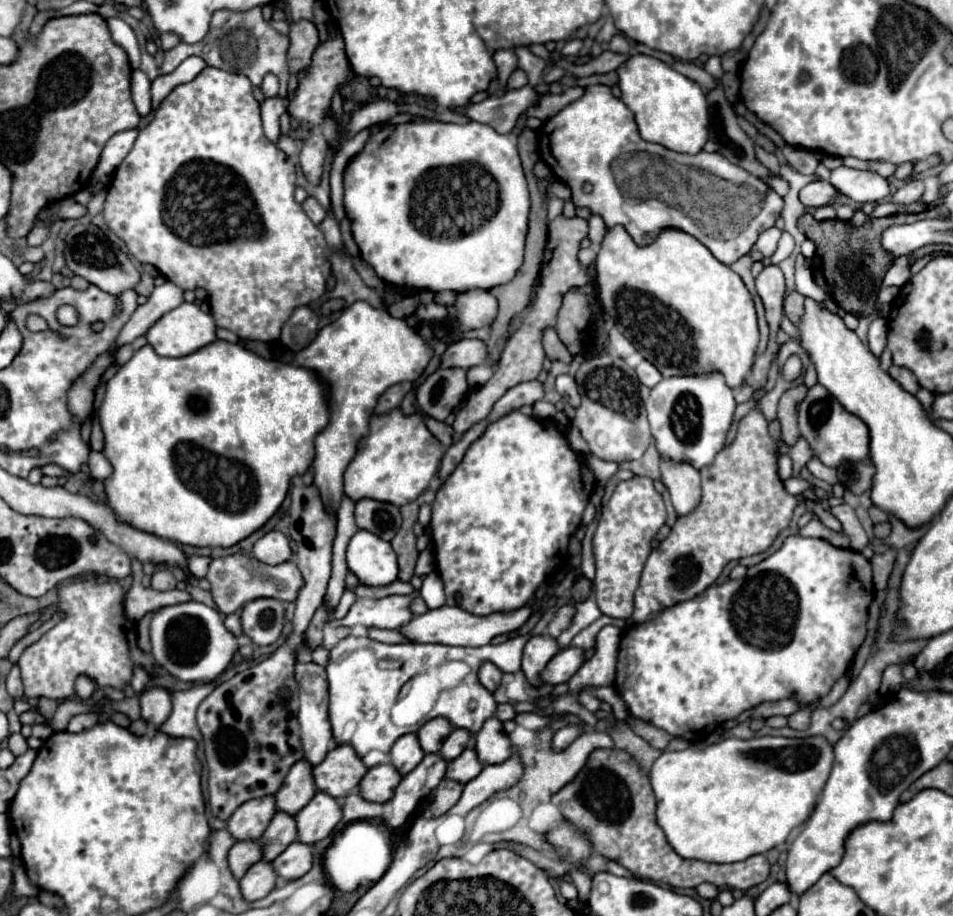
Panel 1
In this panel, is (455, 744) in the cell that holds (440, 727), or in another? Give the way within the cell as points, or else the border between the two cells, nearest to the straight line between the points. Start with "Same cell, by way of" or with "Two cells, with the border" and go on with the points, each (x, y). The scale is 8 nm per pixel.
Two cells, with the border (440, 753), (441, 748), (443, 747), (443, 742), (451, 735), (451, 732), (454, 730), (454, 728)

